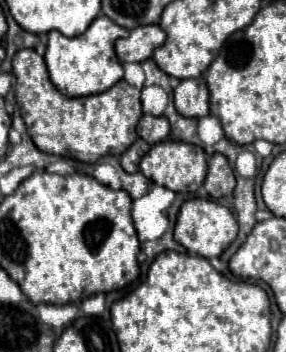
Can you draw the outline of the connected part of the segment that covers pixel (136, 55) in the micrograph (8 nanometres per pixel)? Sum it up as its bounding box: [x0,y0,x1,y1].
[116,26,166,64]

